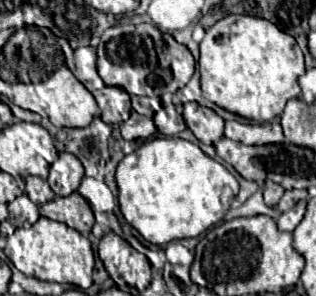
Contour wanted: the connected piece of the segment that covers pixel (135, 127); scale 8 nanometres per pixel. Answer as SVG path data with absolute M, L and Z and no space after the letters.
M132 112L130 118L120 124L120 132L122 132L124 140L136 140L136 138L146 140L146 138L156 134L156 126L154 126L154 122L150 118Z

